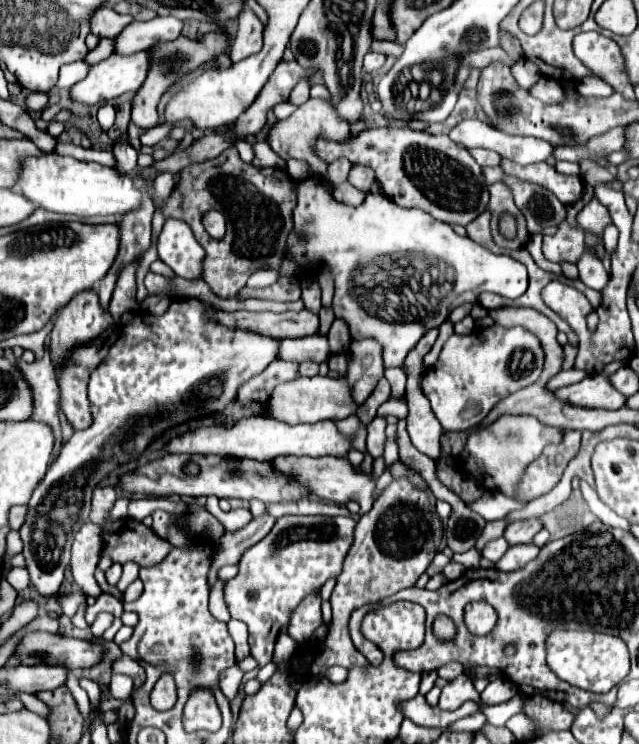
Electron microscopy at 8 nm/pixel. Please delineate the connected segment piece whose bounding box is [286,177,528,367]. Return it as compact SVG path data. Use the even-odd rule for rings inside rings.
M316 177L298 181L296 187L298 205L294 209L294 231L288 237L286 257L300 263L302 275L306 269L316 269L322 263L330 267L336 285L336 317L342 315L348 321L352 339L372 337L384 347L384 367L402 367L404 357L420 337L446 321L456 305L475 303L482 292L518 299L528 287L528 273L522 263L508 255L492 255L486 247L456 235L450 225L436 221L420 209L398 207L390 199L374 193L368 193L362 205L348 207L334 201ZM300 231L306 233L308 241L302 243L298 239ZM430 243L436 243L436 255L432 255ZM400 253L424 253L428 261L422 255L400 257ZM388 289L408 289L408 293L420 293L424 289L422 293L428 291L428 305L392 307L388 305Z

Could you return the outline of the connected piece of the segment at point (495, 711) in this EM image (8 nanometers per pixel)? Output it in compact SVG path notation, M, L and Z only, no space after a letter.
M518 693L514 699L506 701L506 703L502 703L502 705L494 705L494 707L482 705L480 711L486 715L486 719L490 721L490 725L502 727L512 715L516 715L516 713L524 713L524 697Z

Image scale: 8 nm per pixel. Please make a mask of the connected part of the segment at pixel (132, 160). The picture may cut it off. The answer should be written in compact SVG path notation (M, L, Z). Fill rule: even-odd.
M120 135L120 139L114 143L112 153L114 153L116 161L118 161L116 169L118 169L120 173L132 175L132 173L138 169L138 167L136 167L136 157L138 157L138 153L136 153L136 149L126 141L126 135Z

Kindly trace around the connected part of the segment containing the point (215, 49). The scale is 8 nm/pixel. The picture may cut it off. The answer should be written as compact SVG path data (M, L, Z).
M214 31L214 33L208 33L202 41L190 41L186 37L178 37L176 41L172 43L158 43L154 47L154 63L152 63L152 69L148 71L148 77L144 81L144 85L138 89L136 97L134 97L134 107L132 107L132 123L138 127L138 129L152 129L152 127L158 127L162 125L160 123L160 117L158 117L158 111L156 111L156 105L160 101L160 97L182 77L186 75L188 71L194 71L196 67L204 65L206 61L218 57L224 49L226 49L228 41L224 37L222 31Z

